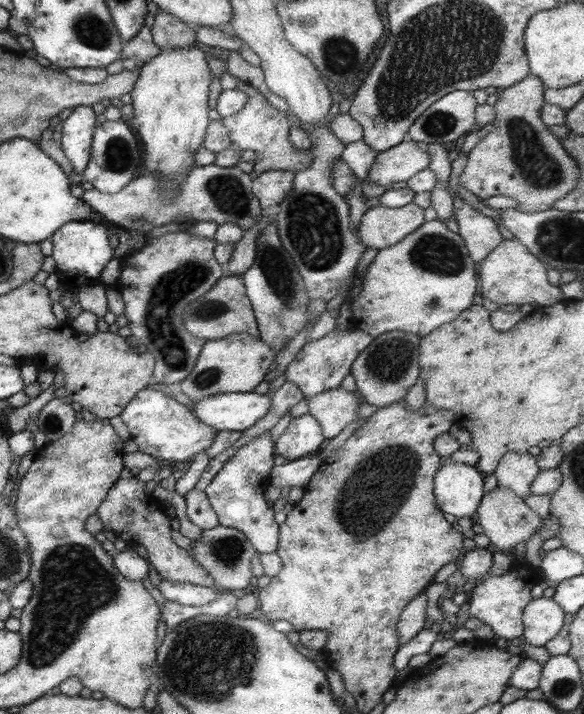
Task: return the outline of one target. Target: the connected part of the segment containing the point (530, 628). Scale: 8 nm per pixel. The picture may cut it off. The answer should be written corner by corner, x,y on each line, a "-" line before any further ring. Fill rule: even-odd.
552,598
529,600
522,612
522,636
525,642
534,647
543,647
557,632
561,632
565,613

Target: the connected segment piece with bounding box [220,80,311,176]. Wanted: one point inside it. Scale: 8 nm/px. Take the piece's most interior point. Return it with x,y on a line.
258,126

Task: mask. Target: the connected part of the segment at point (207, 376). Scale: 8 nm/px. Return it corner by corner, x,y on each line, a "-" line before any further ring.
239,332
219,340
204,341
195,366
185,379
179,382
179,393
197,403
210,395
252,392
263,380
274,358
275,353
269,345

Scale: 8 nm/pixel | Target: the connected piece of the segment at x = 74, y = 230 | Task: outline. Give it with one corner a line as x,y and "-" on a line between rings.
71,221
57,228
51,235
50,256
54,260
55,272
61,277
60,282
74,290
81,285
97,284
101,270
113,257
108,235
105,227
91,221

